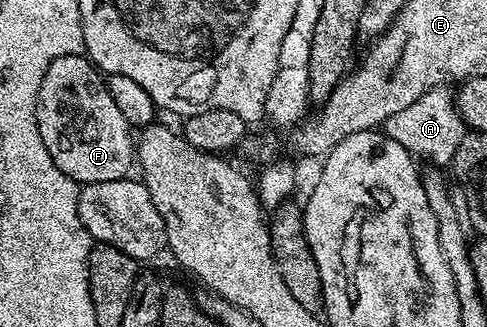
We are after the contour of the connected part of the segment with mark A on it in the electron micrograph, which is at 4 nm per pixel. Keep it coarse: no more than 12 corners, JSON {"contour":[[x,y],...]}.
{"contour":[[431,89],[383,125],[414,157],[450,165],[467,133],[452,91]]}

